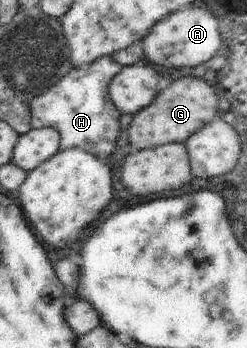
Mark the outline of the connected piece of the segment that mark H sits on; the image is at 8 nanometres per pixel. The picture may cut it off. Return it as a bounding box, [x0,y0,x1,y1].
[31,57,123,159]

